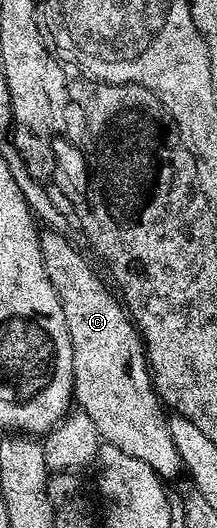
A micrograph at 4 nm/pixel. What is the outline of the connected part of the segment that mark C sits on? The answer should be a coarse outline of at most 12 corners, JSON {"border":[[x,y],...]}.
{"border":[[41,230],[75,406],[103,442],[181,474],[144,340],[66,236]]}

